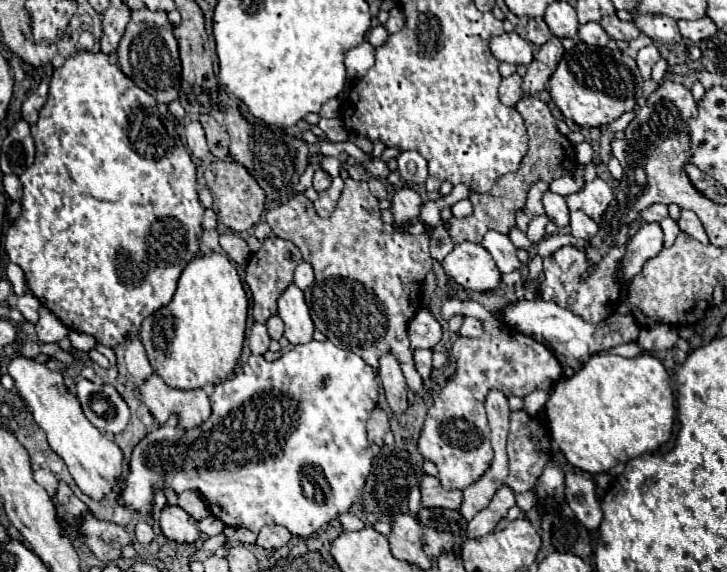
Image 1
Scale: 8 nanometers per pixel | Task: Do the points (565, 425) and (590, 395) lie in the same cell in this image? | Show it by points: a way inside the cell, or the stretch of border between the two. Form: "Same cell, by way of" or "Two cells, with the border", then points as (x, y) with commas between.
Same cell, by way of (571, 422)

